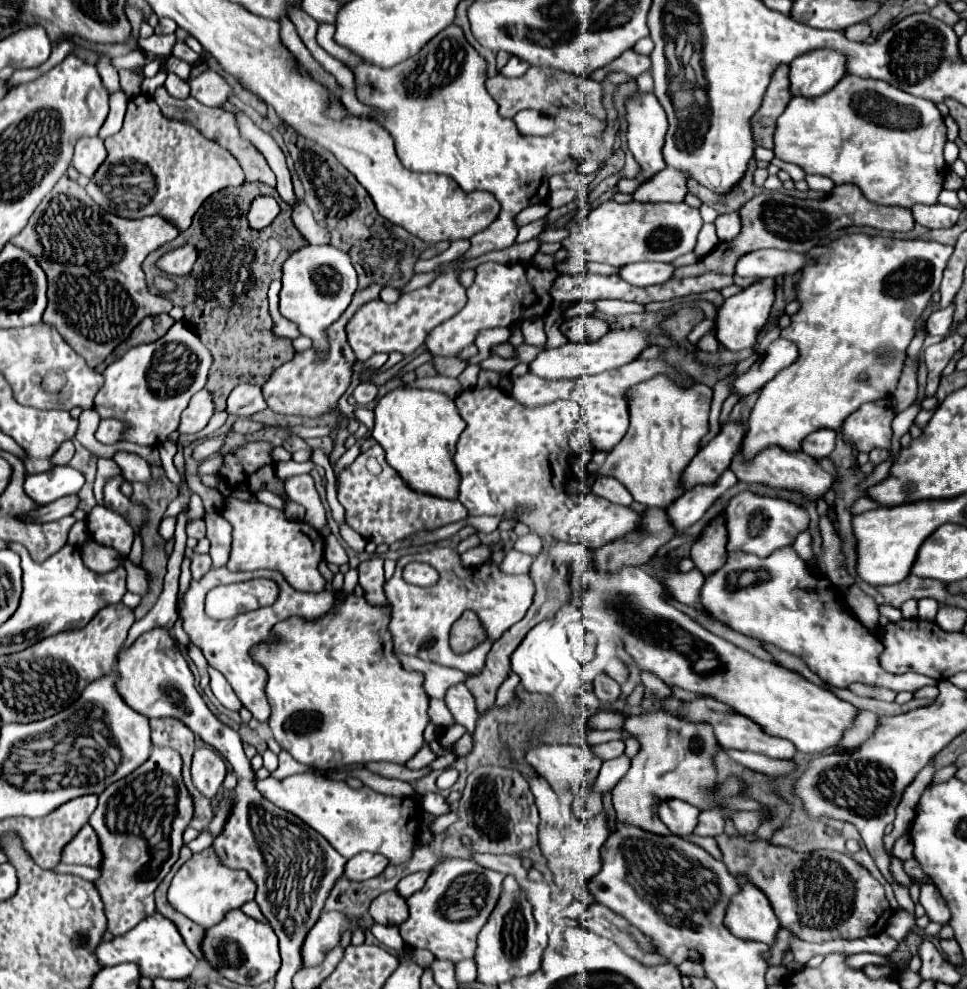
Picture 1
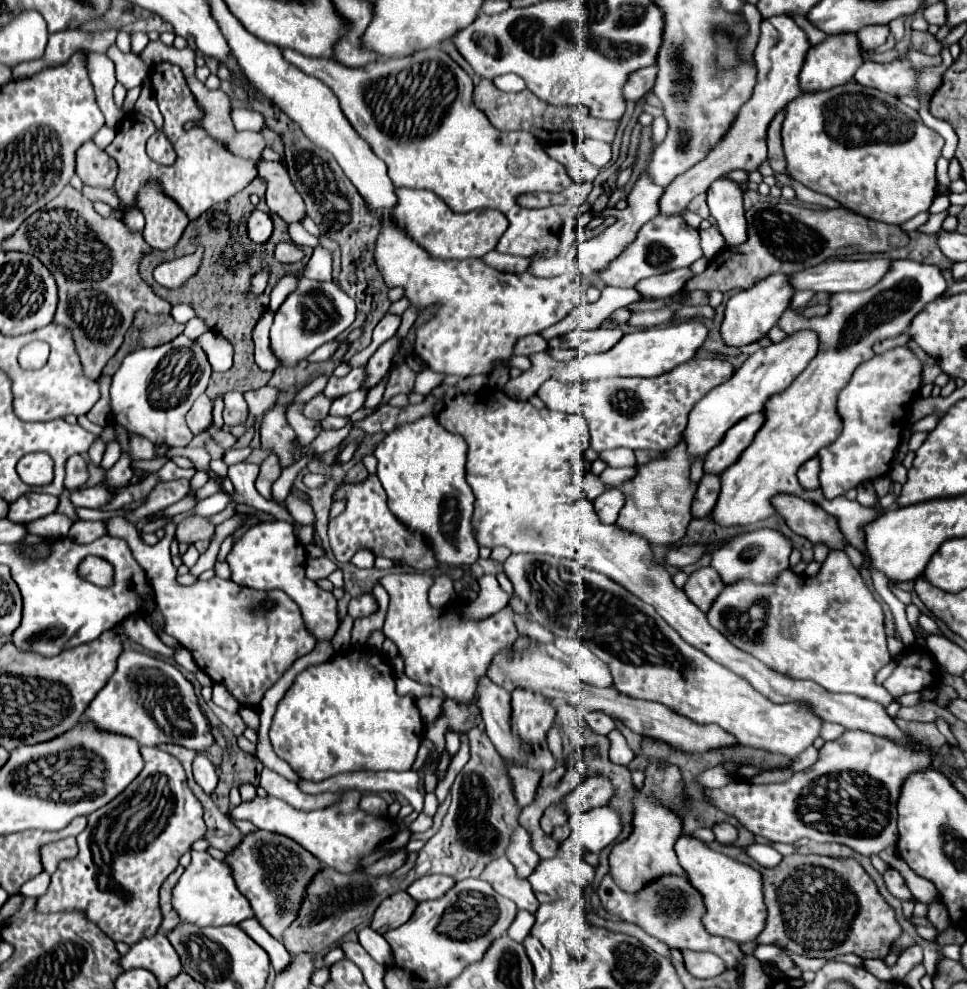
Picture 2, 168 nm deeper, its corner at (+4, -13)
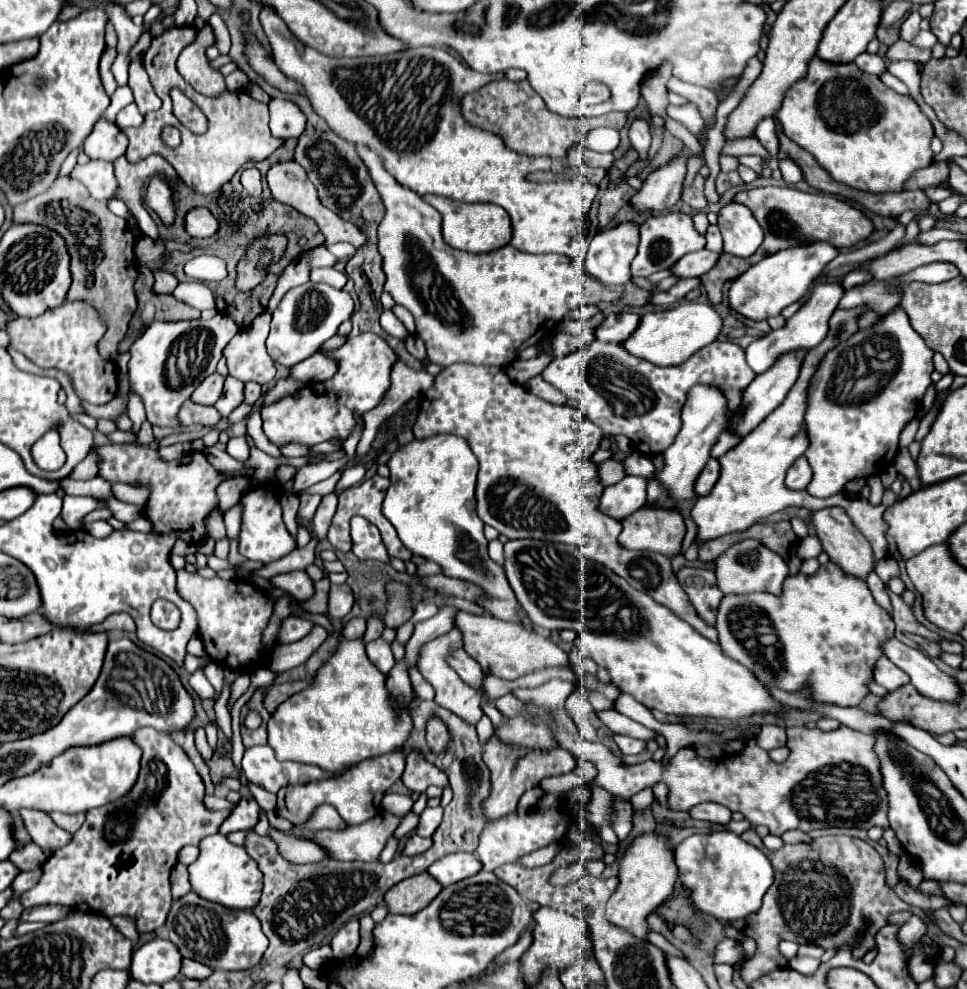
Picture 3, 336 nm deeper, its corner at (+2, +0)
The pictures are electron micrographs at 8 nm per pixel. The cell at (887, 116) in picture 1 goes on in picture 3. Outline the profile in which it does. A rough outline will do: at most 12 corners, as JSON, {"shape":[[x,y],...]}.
{"shape":[[814,57],[778,111],[834,181],[900,193],[934,159],[916,101]]}

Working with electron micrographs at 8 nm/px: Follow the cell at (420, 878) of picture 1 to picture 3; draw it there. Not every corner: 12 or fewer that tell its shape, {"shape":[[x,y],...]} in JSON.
{"shape":[[452,853],[428,867],[442,885],[454,885],[482,867],[472,853]]}

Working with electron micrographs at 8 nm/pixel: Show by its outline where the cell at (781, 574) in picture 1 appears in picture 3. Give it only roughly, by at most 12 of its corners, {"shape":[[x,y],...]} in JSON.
{"shape":[[832,561],[724,595],[724,653],[816,701],[870,695],[890,613]]}

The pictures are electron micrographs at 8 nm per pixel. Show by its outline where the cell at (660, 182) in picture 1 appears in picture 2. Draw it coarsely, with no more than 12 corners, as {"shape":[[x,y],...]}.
{"shape":[[762,20],[756,86],[718,146],[660,198],[660,214],[766,160],[766,130],[802,94],[810,40]]}

